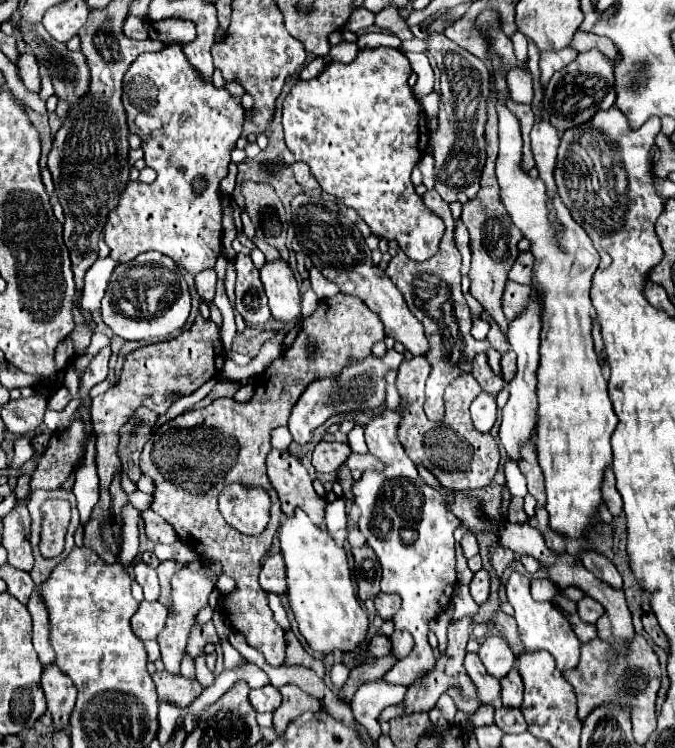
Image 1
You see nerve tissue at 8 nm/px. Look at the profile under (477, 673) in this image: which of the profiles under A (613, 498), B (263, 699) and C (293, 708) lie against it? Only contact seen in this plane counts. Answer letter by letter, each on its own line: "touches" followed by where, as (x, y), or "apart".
A: apart
B: apart
C: apart

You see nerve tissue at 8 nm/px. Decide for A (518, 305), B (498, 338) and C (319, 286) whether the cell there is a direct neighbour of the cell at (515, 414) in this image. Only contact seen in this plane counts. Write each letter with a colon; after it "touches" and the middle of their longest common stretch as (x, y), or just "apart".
A: touches (521, 313)
B: touches (507, 340)
C: apart

